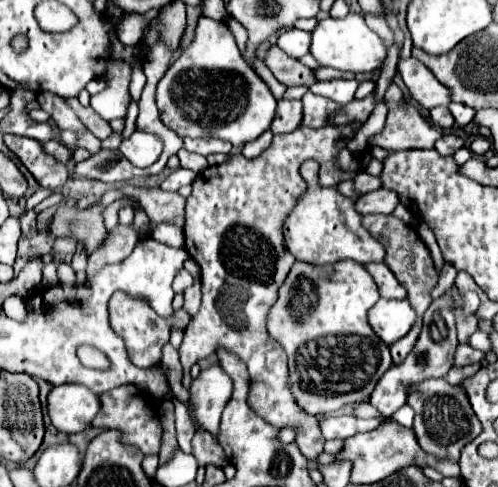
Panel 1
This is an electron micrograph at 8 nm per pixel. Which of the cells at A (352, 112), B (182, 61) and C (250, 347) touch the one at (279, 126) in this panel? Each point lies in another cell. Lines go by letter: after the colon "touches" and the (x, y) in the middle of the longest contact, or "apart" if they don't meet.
A: apart
B: touches (274, 115)
C: touches (287, 132)

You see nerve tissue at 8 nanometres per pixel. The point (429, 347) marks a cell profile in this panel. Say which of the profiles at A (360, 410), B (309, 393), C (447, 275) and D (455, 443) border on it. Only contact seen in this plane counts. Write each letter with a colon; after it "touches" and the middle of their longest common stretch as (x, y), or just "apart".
A: touches (373, 406)
B: touches (378, 380)
C: touches (440, 295)
D: touches (421, 381)

